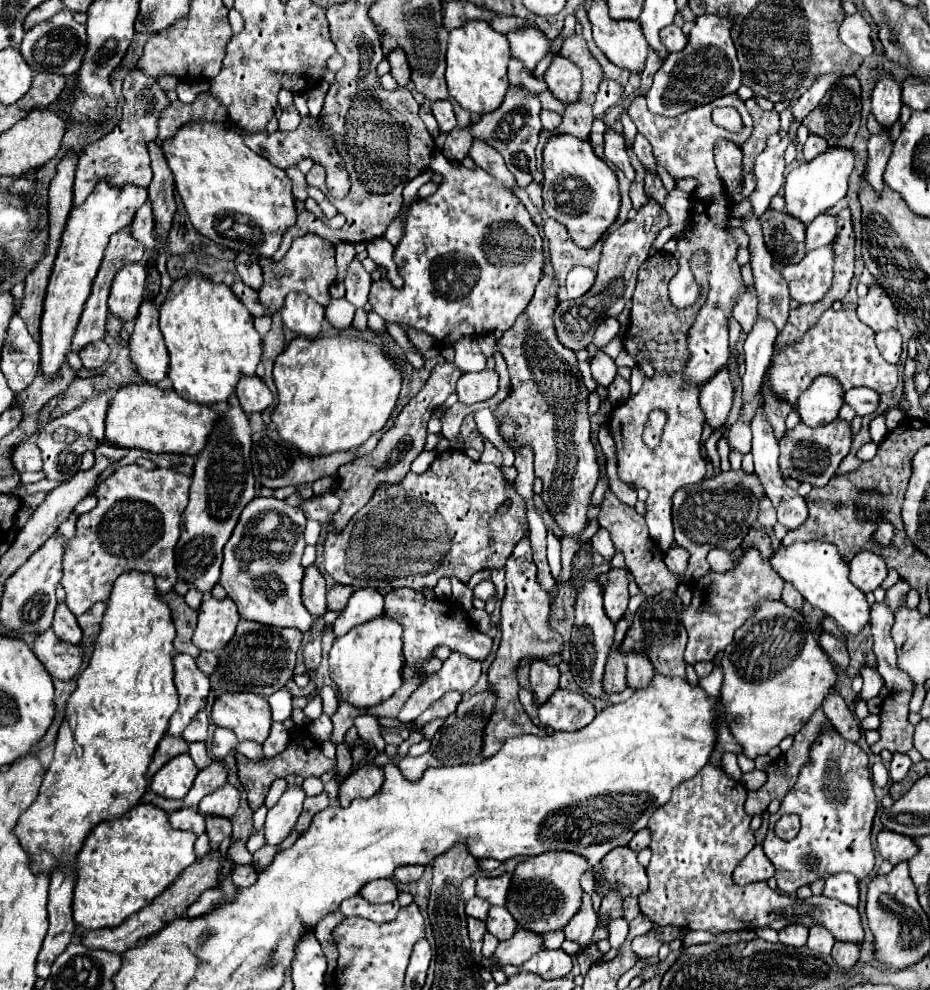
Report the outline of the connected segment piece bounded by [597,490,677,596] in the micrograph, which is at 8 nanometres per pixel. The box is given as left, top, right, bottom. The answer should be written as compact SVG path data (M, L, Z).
M609 490L609 492L605 492L605 500L601 504L601 514L597 516L597 520L603 528L607 528L611 532L611 540L613 540L615 548L623 550L627 570L631 572L639 590L645 596L657 596L663 590L675 590L677 588L677 578L673 576L673 572L667 570L667 566L663 562L661 548L657 548L657 544L653 544L649 530L647 530L647 524L645 524L645 518L641 514L637 514L635 508L621 504L615 498L615 494Z

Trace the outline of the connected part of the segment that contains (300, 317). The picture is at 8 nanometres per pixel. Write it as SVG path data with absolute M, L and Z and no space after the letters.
M291 292L285 298L281 316L283 324L291 332L305 338L317 338L321 334L321 324L325 318L321 304L311 300L307 294L297 294L297 292Z

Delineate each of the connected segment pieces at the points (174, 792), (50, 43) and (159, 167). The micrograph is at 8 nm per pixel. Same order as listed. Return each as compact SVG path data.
M185 752L175 756L151 778L151 790L163 798L181 800L189 790L197 776L197 766L193 764L191 756Z
M63 8L53 18L27 30L21 42L21 54L29 68L35 72L59 72L69 76L81 68L81 60L85 56L85 36L87 36L85 24L75 22L73 12L69 8Z
M157 142L149 144L149 156L151 156L151 168L153 168L153 180L147 188L149 192L149 202L153 206L153 218L155 218L155 232L159 236L159 240L165 240L169 230L171 230L171 222L173 216L177 212L177 204L175 204L175 180L173 174L165 162L163 150Z

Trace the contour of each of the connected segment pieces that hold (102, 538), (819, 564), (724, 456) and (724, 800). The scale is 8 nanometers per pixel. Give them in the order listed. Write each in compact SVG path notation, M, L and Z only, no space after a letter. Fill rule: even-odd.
M137 464L119 466L99 484L97 508L79 516L77 536L65 548L61 586L67 592L65 604L75 616L87 612L95 602L107 602L115 578L127 570L153 574L159 594L173 588L177 580L173 512L183 514L190 485L189 476L163 468L145 470ZM165 560L169 560L169 568L165 568Z
M821 540L813 542L795 542L791 546L781 546L773 552L769 558L773 570L777 574L793 584L795 590L801 592L801 596L813 606L837 620L841 628L849 634L857 634L869 620L869 604L865 600L865 594L857 590L849 580L849 566L843 562L843 558L837 552L837 546Z
M721 437L717 442L717 451L720 456L720 469L722 472L725 472L731 468L729 462L729 445L725 437Z
M711 764L693 780L681 782L673 790L671 800L657 808L647 824L651 830L649 848L653 856L647 866L649 890L639 896L641 912L661 926L709 930L713 934L763 926L781 930L789 924L803 924L807 928L821 924L835 940L863 942L861 916L857 908L849 904L825 896L799 900L797 896L771 890L767 882L747 884L745 888L733 884L731 874L735 866L755 846L755 836L749 828L751 816L743 810L745 798L745 786L727 778L721 768Z

